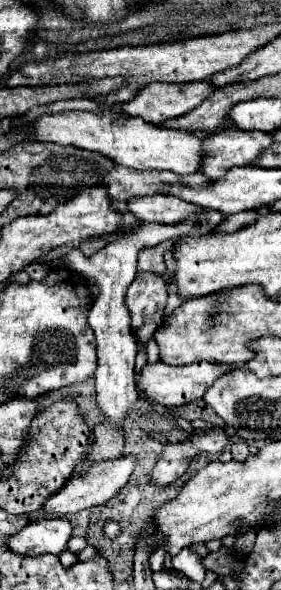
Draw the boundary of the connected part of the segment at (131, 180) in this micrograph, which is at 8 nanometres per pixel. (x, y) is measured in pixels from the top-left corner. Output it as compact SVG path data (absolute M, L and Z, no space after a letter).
M119 166L113 170L105 180L105 188L109 190L109 196L113 200L131 200L131 198L141 198L141 196L153 196L153 194L165 194L167 188L175 186L171 182L159 182L151 184L141 172L123 168Z

